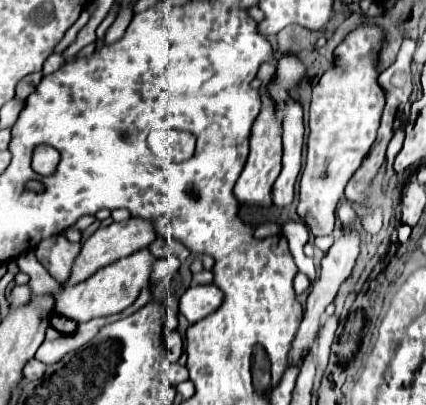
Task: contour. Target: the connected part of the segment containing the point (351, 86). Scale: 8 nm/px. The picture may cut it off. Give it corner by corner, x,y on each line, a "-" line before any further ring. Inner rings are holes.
366,21
358,25
334,51
336,65
328,69
320,81
312,89
312,105
310,105
310,137
308,137
308,155
306,165
300,179
300,195
298,195
298,215
306,223
312,235
330,235
334,229
334,209
338,199
344,195
344,187
348,179
354,175
356,167
360,167
364,153
372,147
376,139
376,131
380,125
380,115
384,109
384,93
378,85
376,71
376,53
382,45
382,29
368,25

